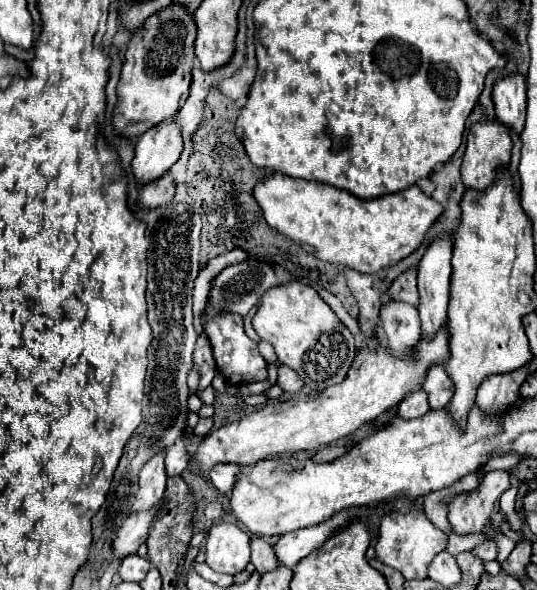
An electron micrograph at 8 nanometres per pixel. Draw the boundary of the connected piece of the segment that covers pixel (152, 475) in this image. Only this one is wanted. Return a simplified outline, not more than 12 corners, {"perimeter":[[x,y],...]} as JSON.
{"perimeter":[[164,453],[140,471],[140,489],[130,513],[148,511],[166,489]]}

